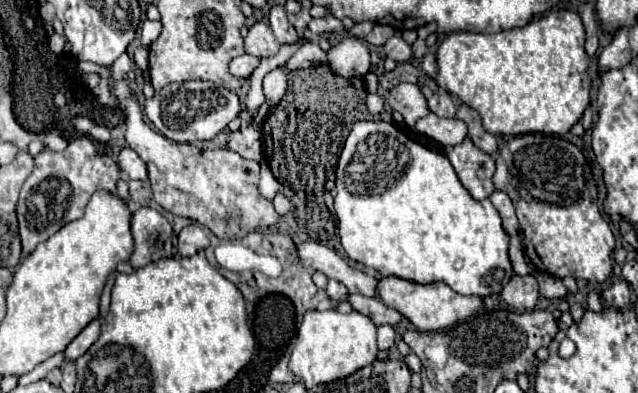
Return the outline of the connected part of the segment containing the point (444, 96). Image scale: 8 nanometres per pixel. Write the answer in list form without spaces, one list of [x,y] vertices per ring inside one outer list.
[[[436,92],[428,100],[428,108],[430,108],[430,112],[434,112],[440,118],[454,118],[454,114],[456,114],[454,98],[448,92]]]

